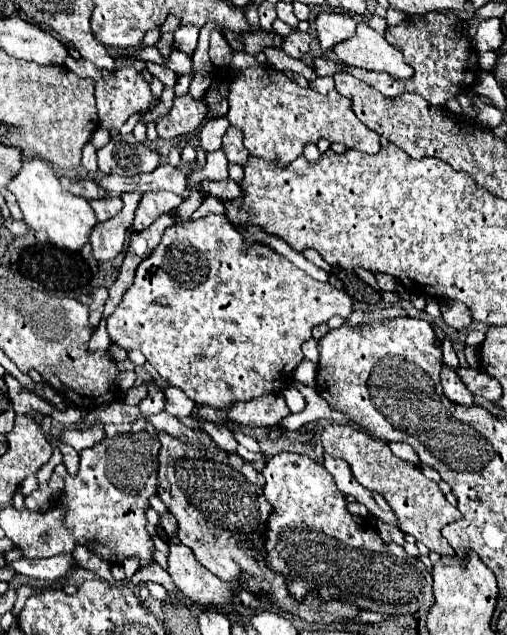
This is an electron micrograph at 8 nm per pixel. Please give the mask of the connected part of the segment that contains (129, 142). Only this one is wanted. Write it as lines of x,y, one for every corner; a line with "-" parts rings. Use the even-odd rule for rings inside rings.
131,133
115,135
111,141
97,149
97,163
103,173
117,175
141,175
151,173
159,165
159,155
137,143

